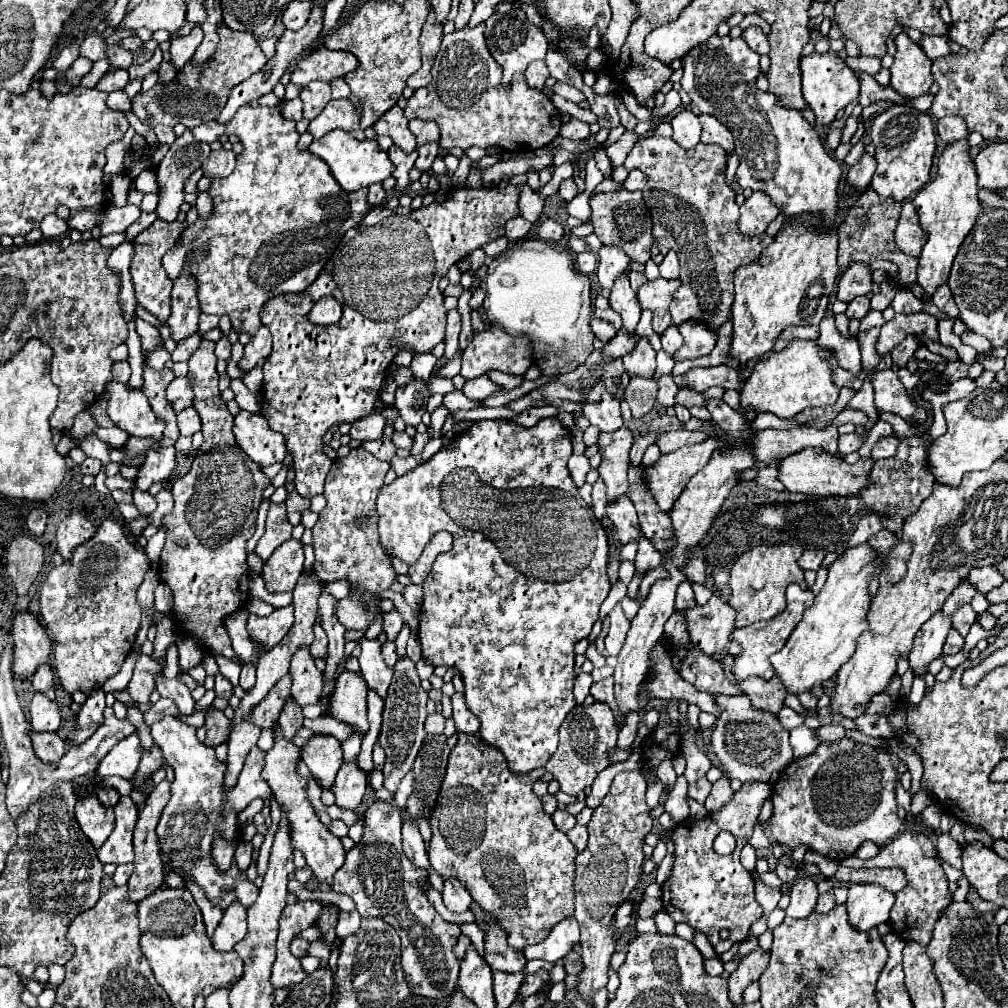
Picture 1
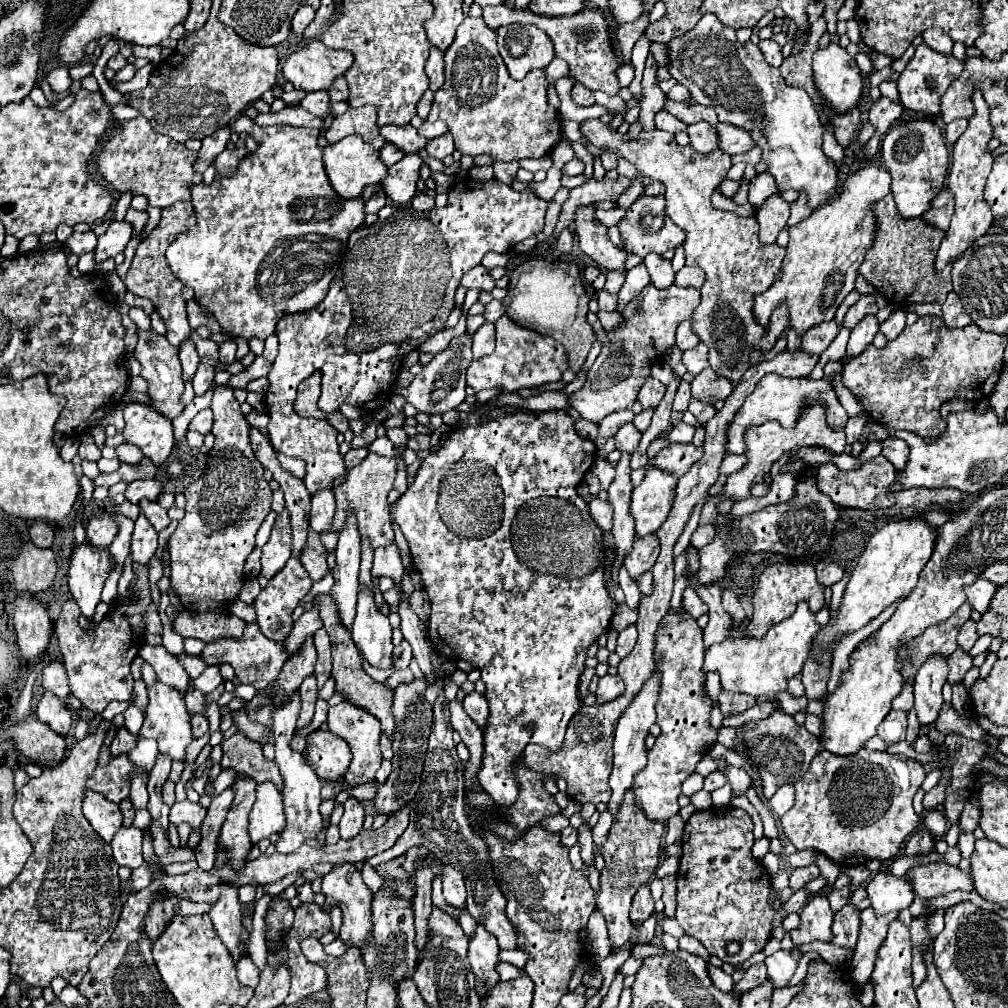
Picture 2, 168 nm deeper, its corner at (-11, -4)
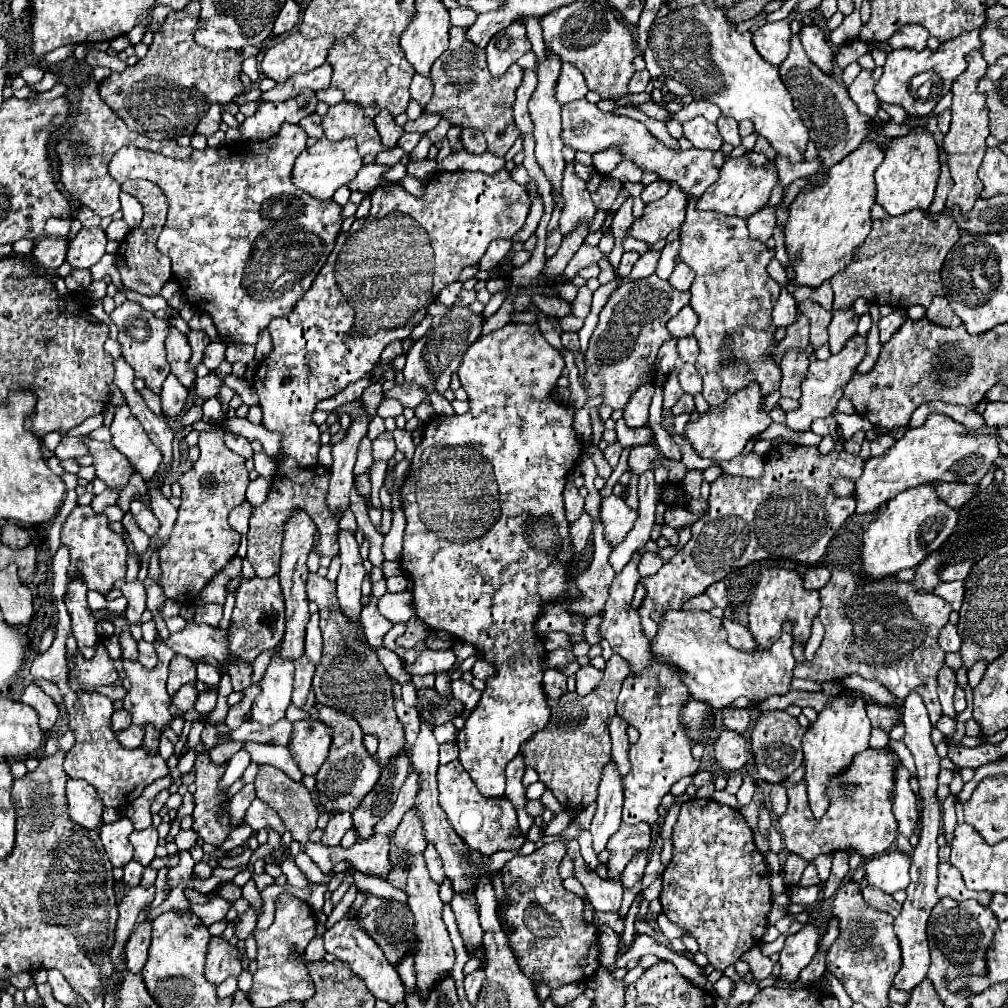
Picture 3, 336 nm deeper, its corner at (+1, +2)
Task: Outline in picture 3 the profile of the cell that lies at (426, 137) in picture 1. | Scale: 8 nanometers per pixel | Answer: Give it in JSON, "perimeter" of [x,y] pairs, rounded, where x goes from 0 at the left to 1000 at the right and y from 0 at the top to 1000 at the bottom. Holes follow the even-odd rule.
{"perimeter":[[[420,112],[414,120],[404,120],[402,124],[400,124],[400,130],[410,130],[410,132],[424,132],[424,130],[428,130],[434,122],[436,122],[436,114],[432,114],[432,112]]]}

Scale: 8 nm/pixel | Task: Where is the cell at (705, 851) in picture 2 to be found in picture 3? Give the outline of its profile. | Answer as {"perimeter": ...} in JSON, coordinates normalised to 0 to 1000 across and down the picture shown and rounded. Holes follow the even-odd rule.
{"perimeter":[[[684,793],[676,799],[674,813],[668,820],[668,852],[658,866],[656,898],[666,916],[682,922],[693,936],[693,943],[701,947],[709,961],[729,957],[745,939],[753,938],[761,922],[761,906],[765,902],[763,860],[757,846],[747,836],[747,824],[733,803],[725,803],[707,793]]]}

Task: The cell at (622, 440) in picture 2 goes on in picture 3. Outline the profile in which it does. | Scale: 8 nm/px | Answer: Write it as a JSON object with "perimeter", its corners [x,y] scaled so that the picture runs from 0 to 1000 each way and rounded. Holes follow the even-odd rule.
{"perimeter":[[[608,439],[608,441],[604,441],[604,443],[598,447],[598,449],[600,449],[602,459],[606,461],[606,465],[610,465],[610,463],[612,463],[614,453],[616,453],[616,447],[618,447],[618,443],[616,443],[614,439]]]}

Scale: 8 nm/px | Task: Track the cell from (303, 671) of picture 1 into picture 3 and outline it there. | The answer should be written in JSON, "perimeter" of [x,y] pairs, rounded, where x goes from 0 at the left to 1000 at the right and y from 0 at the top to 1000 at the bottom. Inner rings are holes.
{"perimeter":[[[311,608],[305,618],[305,630],[303,630],[303,650],[313,658],[313,646],[314,646],[314,658],[318,654],[318,624],[316,624],[316,610]]]}

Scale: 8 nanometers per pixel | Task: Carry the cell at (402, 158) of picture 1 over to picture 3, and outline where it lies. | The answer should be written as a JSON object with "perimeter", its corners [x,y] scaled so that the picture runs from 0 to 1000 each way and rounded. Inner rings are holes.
{"perimeter":[[[374,162],[360,164],[360,166],[356,168],[356,174],[352,174],[352,178],[348,178],[348,182],[344,182],[344,186],[346,186],[348,189],[366,191],[366,189],[370,189],[370,188],[378,182],[378,174],[380,174],[384,168],[386,168],[386,166],[374,164]]]}

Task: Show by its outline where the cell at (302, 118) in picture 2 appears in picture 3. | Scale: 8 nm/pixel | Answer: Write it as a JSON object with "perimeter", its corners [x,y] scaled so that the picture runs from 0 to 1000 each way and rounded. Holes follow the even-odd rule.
{"perimeter":[[[309,112],[305,114],[301,120],[299,120],[299,126],[301,130],[311,136],[311,138],[320,138],[320,126],[318,126],[318,116],[314,112]]]}

